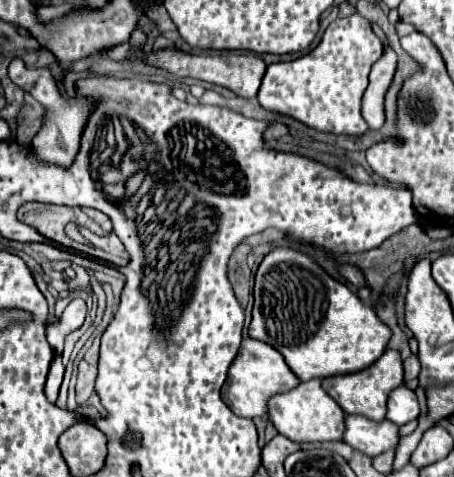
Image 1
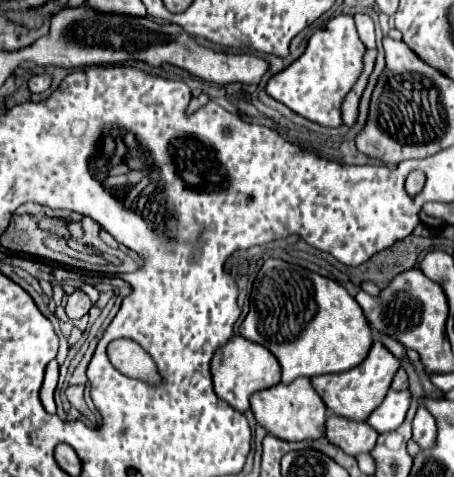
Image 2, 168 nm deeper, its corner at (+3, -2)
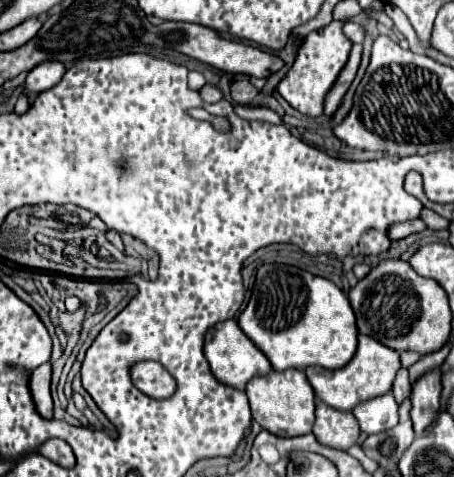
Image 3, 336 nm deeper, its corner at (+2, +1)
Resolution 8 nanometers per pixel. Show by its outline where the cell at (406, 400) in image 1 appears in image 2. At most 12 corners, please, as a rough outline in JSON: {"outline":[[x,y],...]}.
{"outline":[[390,390],[368,418],[378,434],[404,422],[410,392]]}

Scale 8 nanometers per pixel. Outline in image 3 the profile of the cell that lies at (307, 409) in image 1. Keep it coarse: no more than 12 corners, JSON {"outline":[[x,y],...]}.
{"outline":[[305,371],[255,377],[245,387],[253,419],[277,437],[315,421]]}

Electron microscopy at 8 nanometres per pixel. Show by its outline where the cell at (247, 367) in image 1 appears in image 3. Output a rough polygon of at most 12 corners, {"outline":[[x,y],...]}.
{"outline":[[235,319],[205,337],[213,375],[235,389],[271,371]]}

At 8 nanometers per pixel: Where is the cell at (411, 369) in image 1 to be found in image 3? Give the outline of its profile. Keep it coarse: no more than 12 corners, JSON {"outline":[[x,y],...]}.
{"outline":[[397,371],[393,381],[393,397],[403,403],[411,393],[409,373]]}

